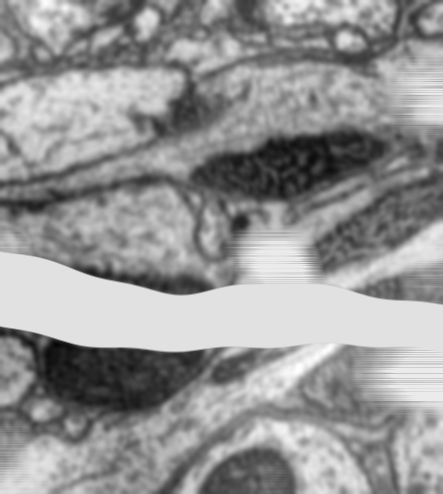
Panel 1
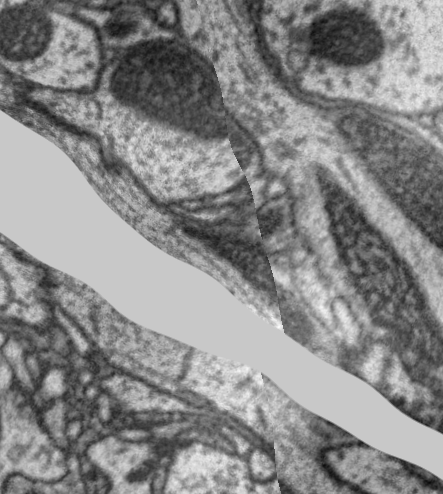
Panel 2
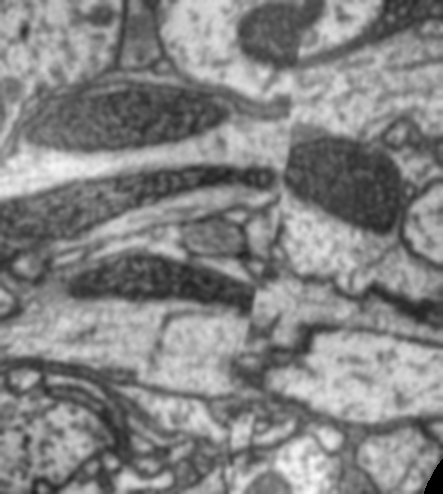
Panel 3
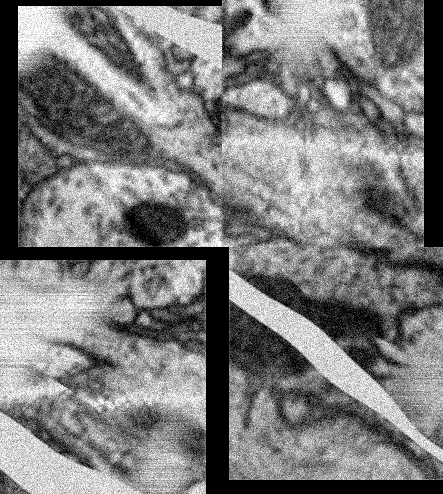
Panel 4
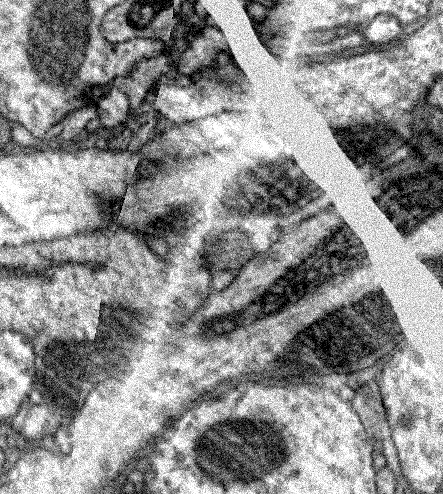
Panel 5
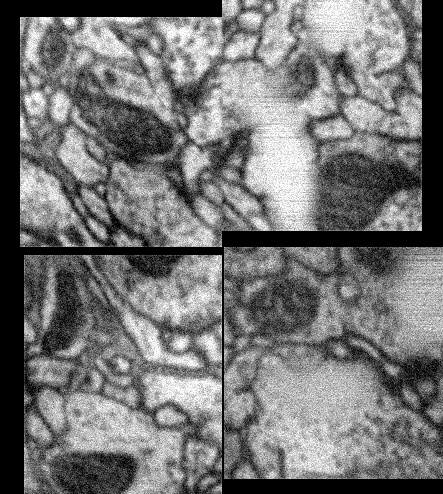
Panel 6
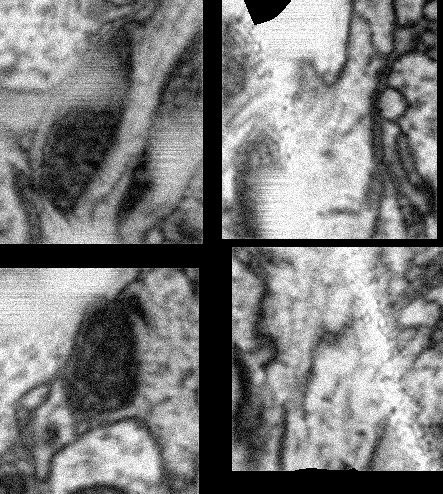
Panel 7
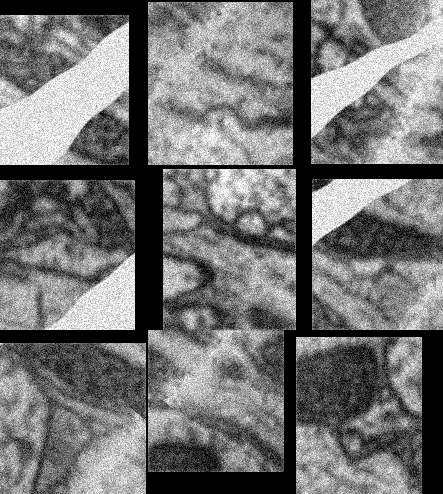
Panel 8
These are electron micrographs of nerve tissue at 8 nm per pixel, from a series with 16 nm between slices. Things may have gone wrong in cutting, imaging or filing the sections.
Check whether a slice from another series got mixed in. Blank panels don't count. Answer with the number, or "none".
6

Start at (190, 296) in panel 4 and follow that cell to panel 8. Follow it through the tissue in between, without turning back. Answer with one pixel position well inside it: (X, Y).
(281, 173)

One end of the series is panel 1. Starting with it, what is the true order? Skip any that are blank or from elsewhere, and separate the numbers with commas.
1, 5, 3, 8, 7, 2, 4

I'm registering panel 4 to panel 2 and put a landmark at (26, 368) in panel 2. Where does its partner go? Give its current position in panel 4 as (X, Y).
(371, 99)

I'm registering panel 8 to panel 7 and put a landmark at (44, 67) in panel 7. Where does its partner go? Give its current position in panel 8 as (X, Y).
(24, 410)

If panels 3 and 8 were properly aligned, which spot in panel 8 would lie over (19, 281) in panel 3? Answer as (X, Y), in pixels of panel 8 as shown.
(194, 302)

